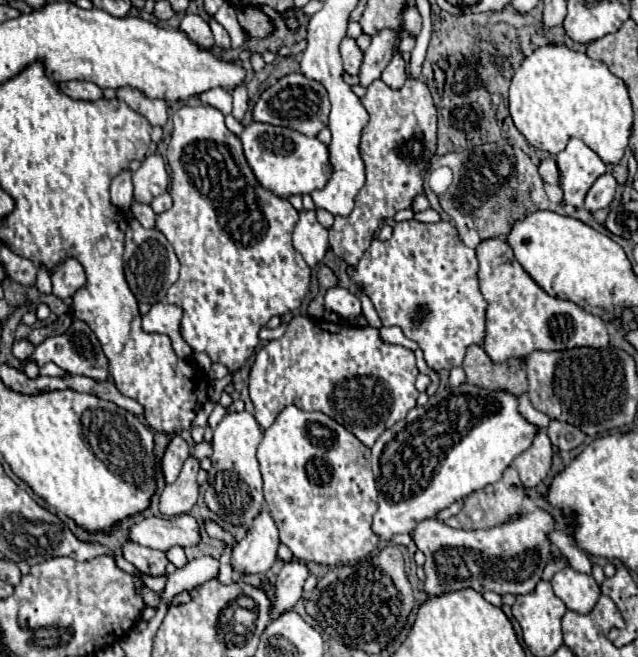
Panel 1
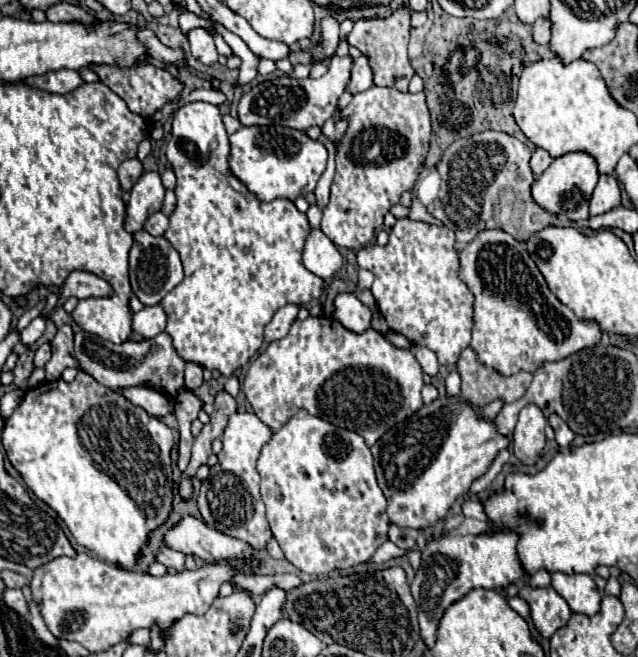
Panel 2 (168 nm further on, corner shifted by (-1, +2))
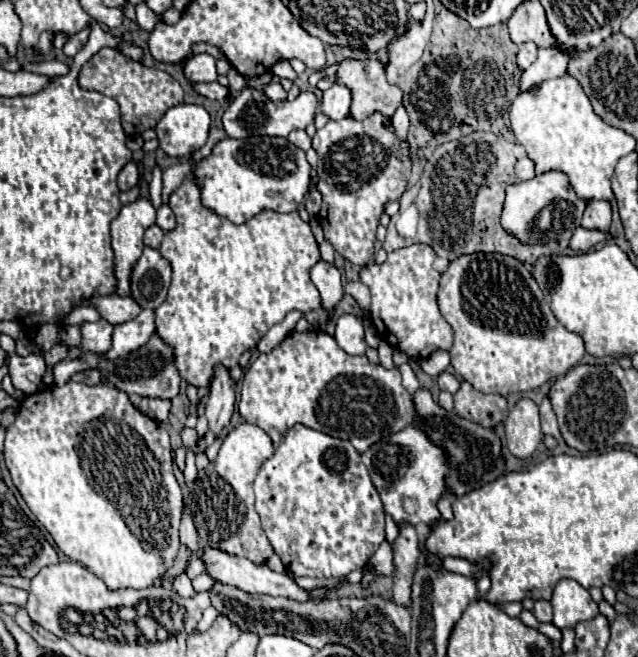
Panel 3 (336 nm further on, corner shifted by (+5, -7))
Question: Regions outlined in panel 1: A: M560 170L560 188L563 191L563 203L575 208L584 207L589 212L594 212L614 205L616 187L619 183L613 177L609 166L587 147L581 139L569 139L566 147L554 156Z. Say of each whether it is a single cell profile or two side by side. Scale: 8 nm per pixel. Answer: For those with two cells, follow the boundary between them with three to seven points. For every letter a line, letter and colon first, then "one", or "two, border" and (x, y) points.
A: two, border (608, 169), (589, 187), (582, 203), (583, 206)

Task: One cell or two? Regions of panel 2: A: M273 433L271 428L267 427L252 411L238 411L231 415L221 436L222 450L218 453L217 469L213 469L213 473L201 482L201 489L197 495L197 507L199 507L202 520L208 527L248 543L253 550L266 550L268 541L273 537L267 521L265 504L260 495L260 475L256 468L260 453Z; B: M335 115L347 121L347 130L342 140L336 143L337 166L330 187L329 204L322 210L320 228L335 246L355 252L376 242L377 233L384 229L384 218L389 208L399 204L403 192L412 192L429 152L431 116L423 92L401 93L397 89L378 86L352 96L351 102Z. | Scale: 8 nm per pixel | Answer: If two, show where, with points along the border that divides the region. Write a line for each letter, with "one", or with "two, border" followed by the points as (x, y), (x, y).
A: one
B: one

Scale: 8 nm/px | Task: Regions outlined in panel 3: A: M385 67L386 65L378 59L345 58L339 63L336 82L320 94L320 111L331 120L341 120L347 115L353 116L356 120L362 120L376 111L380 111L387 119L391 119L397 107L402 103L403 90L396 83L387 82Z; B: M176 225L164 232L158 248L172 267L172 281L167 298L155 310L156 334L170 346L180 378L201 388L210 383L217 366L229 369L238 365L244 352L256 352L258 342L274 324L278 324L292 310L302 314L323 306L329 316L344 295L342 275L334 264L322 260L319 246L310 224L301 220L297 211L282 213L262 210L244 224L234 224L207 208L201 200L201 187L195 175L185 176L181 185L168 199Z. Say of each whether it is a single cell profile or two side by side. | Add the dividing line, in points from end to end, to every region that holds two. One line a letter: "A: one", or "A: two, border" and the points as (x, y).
A: two, border (335, 82), (342, 82), (352, 92), (349, 108), (350, 114)
B: two, border (320, 259), (308, 270), (308, 275), (320, 295), (320, 303), (322, 305)

